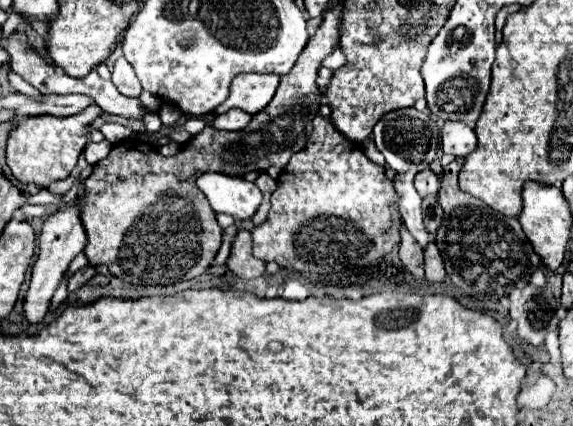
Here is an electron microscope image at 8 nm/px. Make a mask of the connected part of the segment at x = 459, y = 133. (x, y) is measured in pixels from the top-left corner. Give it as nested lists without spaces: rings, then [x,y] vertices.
[[[447,121],[441,127],[441,149],[455,157],[467,157],[477,149],[477,135],[465,123]]]

